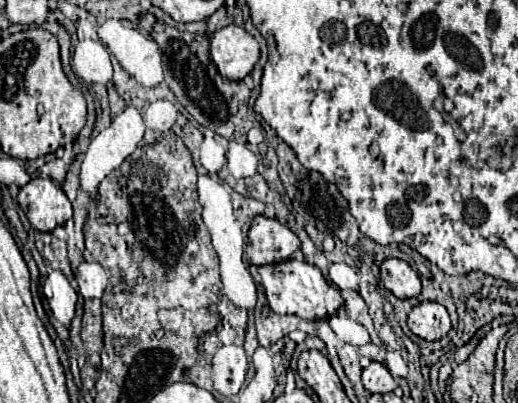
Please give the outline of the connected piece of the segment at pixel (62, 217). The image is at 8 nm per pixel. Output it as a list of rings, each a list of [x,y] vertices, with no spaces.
[[[36,177],[24,185],[18,193],[18,203],[26,213],[28,221],[38,231],[54,231],[58,225],[64,225],[72,219],[72,205],[52,179]]]

